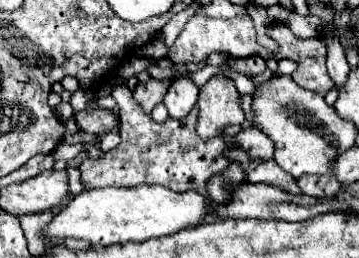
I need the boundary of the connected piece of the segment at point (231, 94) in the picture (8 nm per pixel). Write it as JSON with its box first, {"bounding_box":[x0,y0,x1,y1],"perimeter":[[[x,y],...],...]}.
{"bounding_box":[198,75,246,139],"perimeter":[[[214,75],[198,97],[198,135],[200,139],[212,139],[222,135],[230,125],[242,125],[246,121],[242,111],[242,95],[236,91],[234,81],[226,75]]]}

